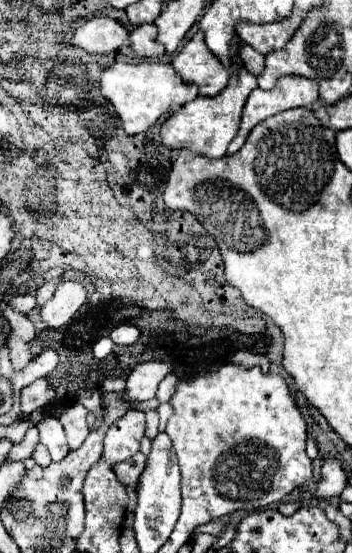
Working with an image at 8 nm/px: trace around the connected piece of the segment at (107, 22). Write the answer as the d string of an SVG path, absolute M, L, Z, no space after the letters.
M94 17L76 29L72 45L86 53L114 53L128 41L128 31L110 17Z

